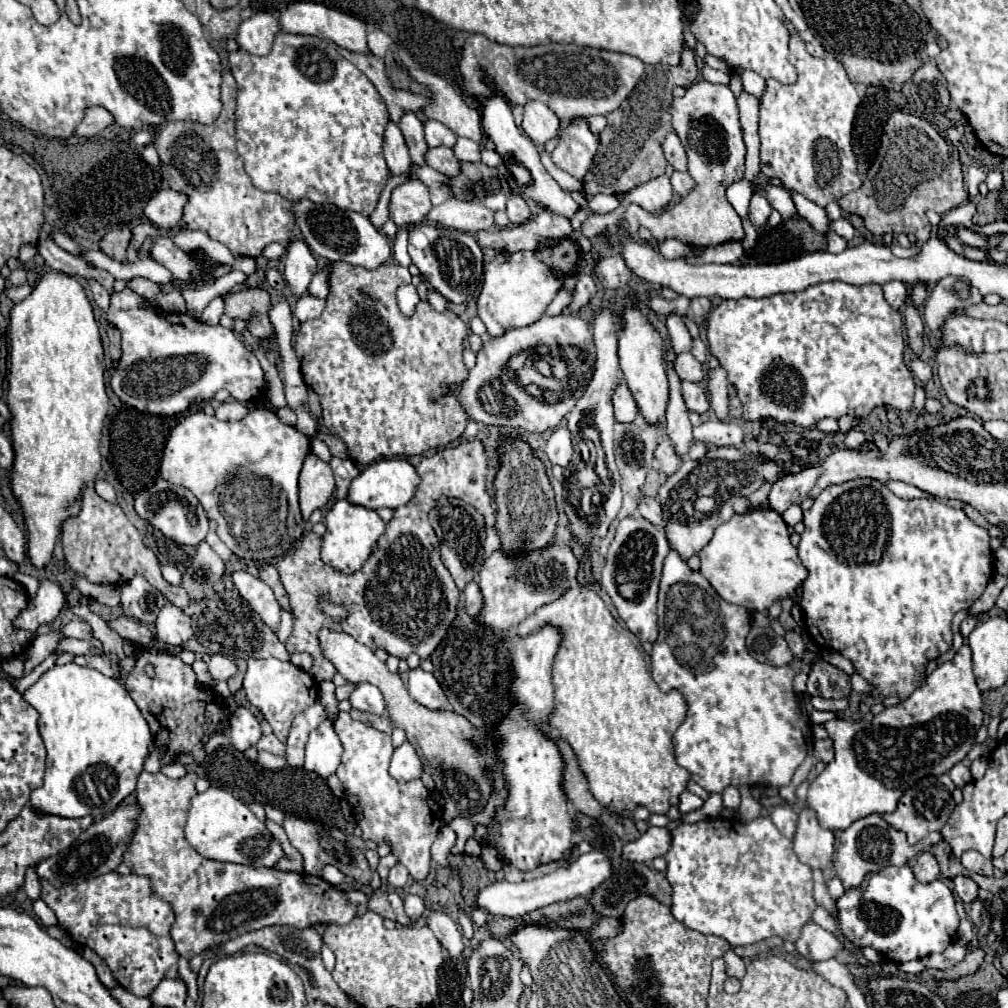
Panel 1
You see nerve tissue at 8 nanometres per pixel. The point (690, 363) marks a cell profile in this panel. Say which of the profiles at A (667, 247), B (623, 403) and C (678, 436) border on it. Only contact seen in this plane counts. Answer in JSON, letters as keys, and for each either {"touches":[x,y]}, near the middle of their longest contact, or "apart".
{"A":"apart","B":"apart","C":{"touches":[676,372]}}

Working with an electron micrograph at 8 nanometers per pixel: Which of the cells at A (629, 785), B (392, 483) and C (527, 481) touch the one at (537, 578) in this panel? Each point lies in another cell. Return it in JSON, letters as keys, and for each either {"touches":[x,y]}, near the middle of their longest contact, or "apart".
{"A":{"touches":[540,606]},"B":"apart","C":{"touches":[523,553]}}

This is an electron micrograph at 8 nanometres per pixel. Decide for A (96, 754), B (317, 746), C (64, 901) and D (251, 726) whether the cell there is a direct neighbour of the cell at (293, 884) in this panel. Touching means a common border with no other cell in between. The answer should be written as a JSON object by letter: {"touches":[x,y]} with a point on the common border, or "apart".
{"A":{"touches":[136,782]},"B":"apart","C":{"touches":[164,901]},"D":"apart"}

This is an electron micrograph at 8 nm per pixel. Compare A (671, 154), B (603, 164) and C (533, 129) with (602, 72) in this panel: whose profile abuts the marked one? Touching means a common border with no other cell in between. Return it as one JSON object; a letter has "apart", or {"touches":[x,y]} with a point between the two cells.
{"A":"apart","B":{"touches":[629,93]},"C":{"touches":[546,105]}}

